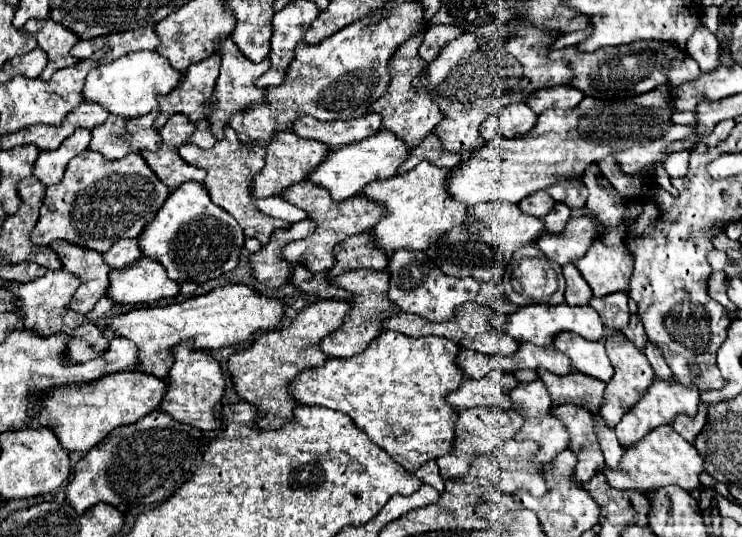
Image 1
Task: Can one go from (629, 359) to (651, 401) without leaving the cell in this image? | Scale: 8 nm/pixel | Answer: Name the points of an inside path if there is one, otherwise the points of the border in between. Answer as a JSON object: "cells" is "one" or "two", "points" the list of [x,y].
{"cells":"two","points":[[614,427],[620,423],[624,414],[628,413],[628,410],[640,400],[644,392],[652,385],[655,375]]}

